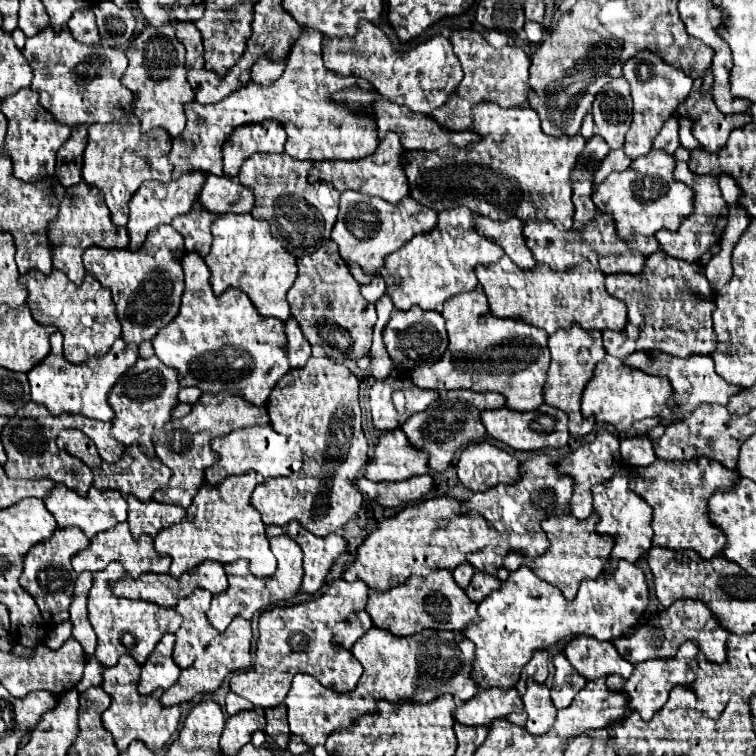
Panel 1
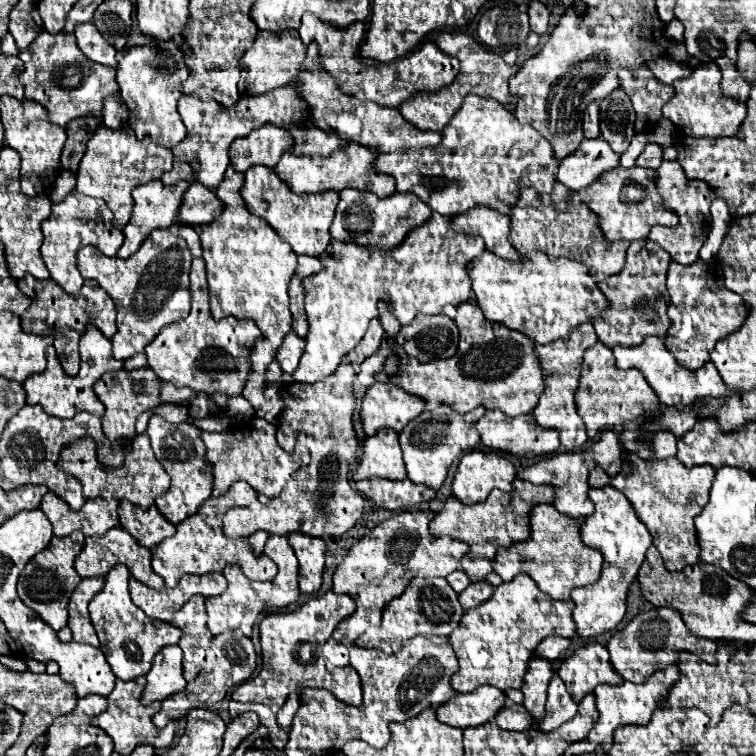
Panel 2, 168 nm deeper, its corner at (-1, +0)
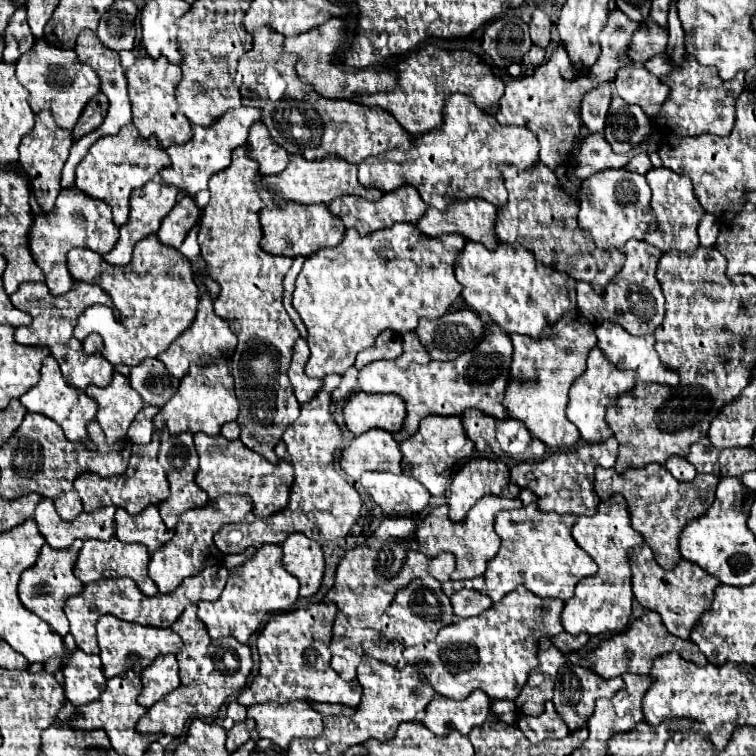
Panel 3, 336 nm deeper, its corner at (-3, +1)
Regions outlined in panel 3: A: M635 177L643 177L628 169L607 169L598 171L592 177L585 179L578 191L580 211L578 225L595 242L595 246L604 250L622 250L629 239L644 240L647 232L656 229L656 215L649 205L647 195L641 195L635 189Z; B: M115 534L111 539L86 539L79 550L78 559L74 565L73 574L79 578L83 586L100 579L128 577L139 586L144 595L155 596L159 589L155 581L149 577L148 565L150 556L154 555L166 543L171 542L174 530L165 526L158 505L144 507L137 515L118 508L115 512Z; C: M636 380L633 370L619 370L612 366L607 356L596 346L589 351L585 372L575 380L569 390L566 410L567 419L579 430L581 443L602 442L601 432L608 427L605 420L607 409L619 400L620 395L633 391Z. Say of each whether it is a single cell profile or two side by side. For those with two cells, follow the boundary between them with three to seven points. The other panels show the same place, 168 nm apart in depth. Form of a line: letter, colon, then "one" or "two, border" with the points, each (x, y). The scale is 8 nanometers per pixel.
A: one
B: two, border (114, 537), (120, 541), (139, 542), (150, 555)
C: one

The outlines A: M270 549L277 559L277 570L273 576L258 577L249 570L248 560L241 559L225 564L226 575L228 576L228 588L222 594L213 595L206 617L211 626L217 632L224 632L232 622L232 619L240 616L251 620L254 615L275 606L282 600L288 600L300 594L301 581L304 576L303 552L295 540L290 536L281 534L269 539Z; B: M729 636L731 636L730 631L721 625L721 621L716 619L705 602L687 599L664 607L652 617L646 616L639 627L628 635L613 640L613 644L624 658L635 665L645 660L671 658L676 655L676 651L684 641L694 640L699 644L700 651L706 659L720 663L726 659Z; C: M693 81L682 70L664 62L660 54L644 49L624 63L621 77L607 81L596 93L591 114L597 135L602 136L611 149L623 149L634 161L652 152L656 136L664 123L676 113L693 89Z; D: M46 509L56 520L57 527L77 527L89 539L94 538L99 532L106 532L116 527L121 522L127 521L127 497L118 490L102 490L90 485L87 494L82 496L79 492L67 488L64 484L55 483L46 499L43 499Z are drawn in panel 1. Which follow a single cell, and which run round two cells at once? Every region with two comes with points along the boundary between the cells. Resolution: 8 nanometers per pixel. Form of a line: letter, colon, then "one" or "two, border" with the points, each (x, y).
A: one
B: one
C: two, border (621, 77), (627, 82), (632, 100), (632, 118), (625, 133), (623, 148)
D: one

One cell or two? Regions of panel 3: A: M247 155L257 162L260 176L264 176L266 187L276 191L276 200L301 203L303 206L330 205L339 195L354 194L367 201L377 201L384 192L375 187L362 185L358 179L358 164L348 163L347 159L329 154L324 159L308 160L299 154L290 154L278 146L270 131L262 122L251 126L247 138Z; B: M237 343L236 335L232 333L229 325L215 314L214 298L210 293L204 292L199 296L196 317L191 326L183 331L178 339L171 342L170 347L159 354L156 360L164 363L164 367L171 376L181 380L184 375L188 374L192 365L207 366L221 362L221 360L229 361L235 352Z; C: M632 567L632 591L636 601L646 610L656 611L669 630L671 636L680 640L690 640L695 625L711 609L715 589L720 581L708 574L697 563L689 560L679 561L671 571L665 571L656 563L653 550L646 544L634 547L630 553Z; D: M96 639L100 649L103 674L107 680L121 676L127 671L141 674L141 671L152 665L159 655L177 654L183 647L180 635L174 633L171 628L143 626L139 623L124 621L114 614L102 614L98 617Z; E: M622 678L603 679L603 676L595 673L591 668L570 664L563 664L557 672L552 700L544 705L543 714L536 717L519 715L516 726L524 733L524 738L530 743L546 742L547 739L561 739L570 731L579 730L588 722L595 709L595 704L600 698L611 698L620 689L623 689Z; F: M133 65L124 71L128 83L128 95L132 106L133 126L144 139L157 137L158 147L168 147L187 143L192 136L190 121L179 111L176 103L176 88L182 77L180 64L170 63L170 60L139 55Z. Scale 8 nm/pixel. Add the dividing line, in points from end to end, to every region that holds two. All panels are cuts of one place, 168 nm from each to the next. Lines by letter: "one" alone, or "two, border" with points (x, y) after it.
A: two, border (290, 154), (288, 163), (279, 172), (264, 176)
B: one
C: one
D: one
E: two, border (552, 700), (554, 708), (570, 730)
F: one

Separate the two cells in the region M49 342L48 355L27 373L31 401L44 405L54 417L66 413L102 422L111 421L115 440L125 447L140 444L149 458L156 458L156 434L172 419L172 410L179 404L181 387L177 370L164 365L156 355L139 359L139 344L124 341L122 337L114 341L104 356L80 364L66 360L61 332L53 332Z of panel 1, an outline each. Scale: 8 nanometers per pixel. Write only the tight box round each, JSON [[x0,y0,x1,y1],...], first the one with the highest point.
[[27,332,139,422],[108,355,180,458]]

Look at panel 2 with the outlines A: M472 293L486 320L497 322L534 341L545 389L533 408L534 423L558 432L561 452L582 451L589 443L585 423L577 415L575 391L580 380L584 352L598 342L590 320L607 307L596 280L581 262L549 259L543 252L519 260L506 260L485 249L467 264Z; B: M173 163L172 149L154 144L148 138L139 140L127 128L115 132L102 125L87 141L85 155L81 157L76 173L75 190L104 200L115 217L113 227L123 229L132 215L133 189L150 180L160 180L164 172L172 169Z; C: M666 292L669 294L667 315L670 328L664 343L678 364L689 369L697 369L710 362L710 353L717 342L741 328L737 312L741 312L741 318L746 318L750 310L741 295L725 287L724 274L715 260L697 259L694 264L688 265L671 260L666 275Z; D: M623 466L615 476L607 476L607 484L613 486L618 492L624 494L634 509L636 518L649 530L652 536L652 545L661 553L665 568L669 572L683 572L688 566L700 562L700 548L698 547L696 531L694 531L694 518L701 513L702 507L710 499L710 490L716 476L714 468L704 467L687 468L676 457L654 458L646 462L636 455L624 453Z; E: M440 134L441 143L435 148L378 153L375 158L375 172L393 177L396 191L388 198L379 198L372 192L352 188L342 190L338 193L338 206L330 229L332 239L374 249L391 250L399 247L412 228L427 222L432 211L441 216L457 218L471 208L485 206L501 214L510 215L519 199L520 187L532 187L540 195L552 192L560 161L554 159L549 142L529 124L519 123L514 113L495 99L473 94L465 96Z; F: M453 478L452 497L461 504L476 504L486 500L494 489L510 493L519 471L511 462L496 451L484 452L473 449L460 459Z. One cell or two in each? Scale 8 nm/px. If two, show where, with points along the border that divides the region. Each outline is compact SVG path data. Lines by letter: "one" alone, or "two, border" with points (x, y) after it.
A: two, border (589, 321), (579, 323), (568, 333), (566, 339), (557, 338), (549, 343), (534, 343)
B: one
C: one
D: one
E: two, border (396, 191), (411, 191), (431, 211)
F: one

